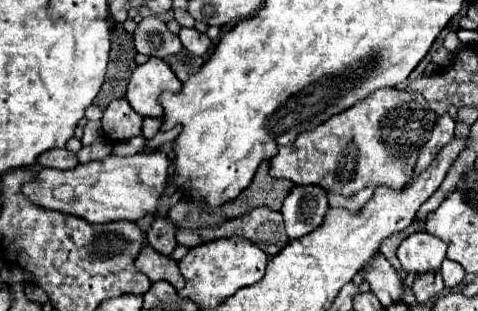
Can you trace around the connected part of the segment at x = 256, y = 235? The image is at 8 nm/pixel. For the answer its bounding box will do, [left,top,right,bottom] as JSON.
[176,207,288,255]

